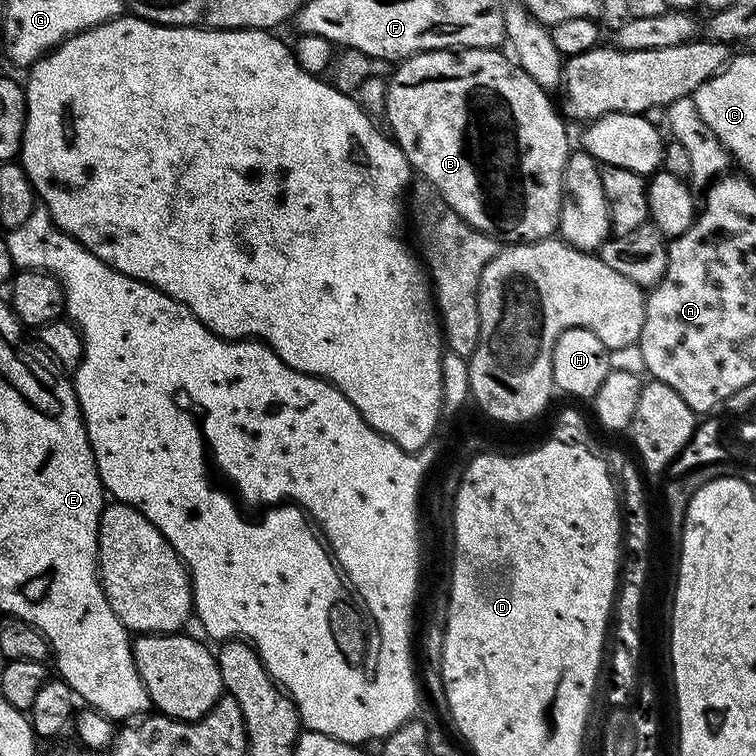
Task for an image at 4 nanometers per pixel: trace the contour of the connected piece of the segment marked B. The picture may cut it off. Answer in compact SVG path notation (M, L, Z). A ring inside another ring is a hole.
M461 48L442 52L419 52L395 65L396 73L386 84L386 121L392 127L391 135L399 144L408 163L423 179L429 180L439 190L442 198L461 216L470 227L480 232L497 234L501 232L512 242L546 240L555 237L560 231L560 211L564 197L564 171L570 155L568 132L564 129L566 120L552 105L552 96L542 86L526 74L526 70L511 55L503 56L503 51L494 48Z

